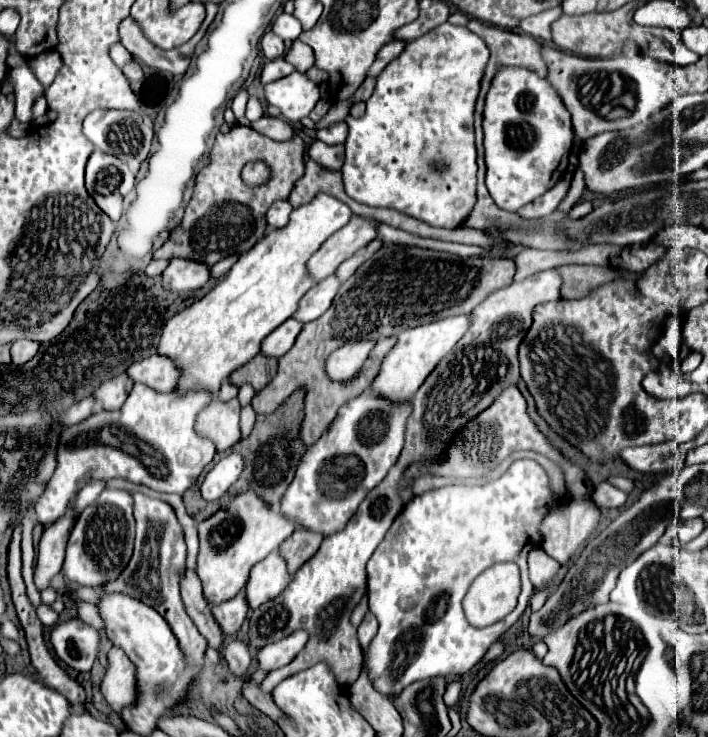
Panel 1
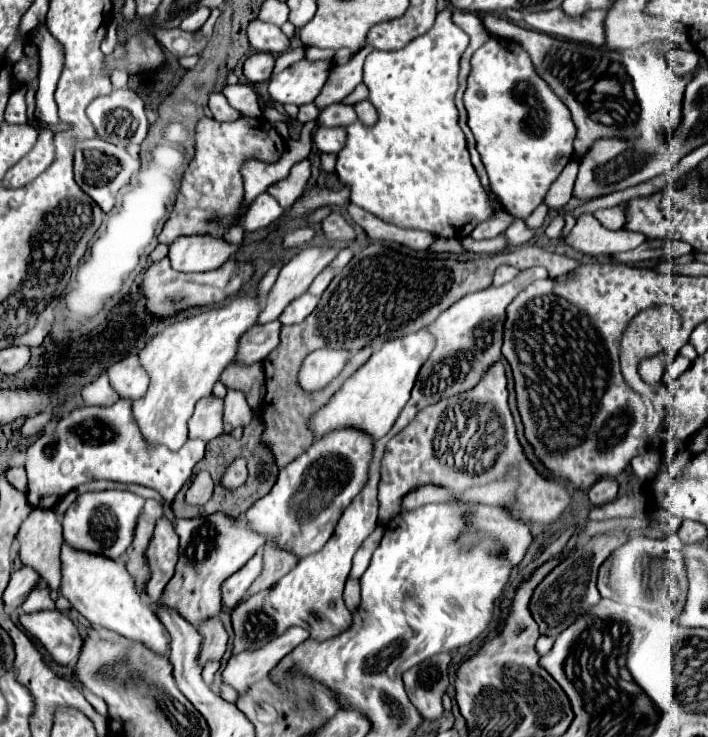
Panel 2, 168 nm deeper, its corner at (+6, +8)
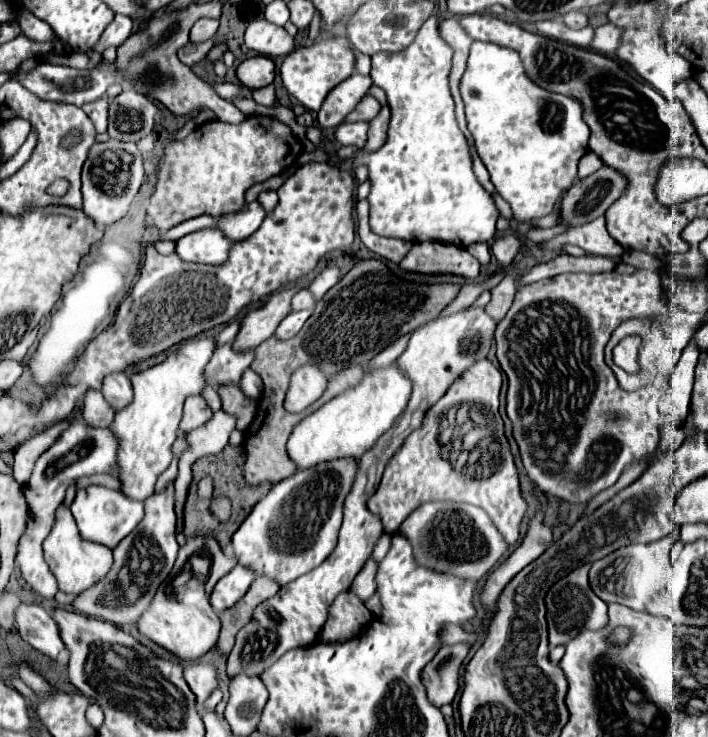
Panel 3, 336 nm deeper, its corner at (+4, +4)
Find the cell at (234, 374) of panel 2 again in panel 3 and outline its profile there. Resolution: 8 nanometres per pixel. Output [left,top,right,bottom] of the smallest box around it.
[218,384,258,432]

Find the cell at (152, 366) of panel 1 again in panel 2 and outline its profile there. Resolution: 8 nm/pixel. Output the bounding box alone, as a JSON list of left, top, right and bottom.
[106,356,148,400]

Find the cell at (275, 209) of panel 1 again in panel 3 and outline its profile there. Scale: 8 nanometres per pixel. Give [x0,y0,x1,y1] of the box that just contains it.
[218,202,266,240]

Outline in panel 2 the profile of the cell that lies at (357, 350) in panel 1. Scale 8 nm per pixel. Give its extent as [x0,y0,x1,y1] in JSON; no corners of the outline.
[298,350,346,392]

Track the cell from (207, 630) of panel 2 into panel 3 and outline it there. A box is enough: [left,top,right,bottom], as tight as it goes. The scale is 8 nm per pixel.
[184,662,218,704]

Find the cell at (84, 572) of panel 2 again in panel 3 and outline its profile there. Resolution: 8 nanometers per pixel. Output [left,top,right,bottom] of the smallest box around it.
[44,506,114,594]

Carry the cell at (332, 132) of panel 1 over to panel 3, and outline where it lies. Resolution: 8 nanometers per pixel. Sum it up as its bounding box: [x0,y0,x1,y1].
[346,96,380,122]

